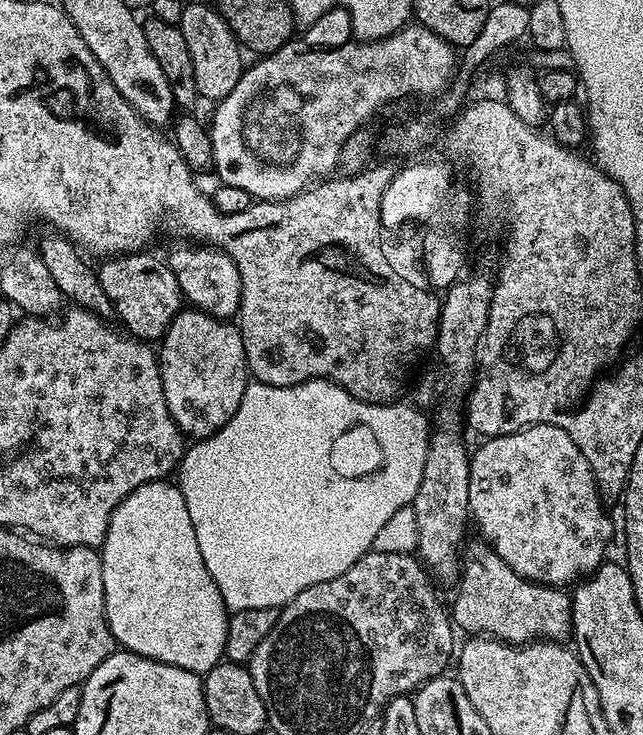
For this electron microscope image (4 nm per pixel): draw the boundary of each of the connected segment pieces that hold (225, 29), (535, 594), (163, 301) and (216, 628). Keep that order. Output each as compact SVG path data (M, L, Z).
M185 3L179 23L182 38L186 38L186 47L190 50L190 62L194 62L194 80L203 99L219 102L238 86L240 75L246 67L246 61L240 57L242 45L220 11L208 4Z
M472 560L463 565L455 585L456 601L452 608L450 604L450 616L455 627L465 628L468 634L494 636L508 644L567 641L572 631L571 595L564 588L536 584L522 578L510 570L510 566L491 563Z
M148 250L139 252L129 252L119 256L113 256L103 261L104 265L99 265L98 275L102 282L102 290L106 290L106 298L110 298L115 315L120 316L120 320L129 328L135 339L141 342L159 341L165 330L172 324L173 318L182 310L182 297L178 278L174 278L172 268L163 259L151 256Z
M152 480L138 486L112 512L108 533L99 549L106 622L123 651L203 674L225 659L230 609L224 605L210 570L206 570L206 562L202 562L202 550L198 550L198 538L194 534L194 522L190 522L190 510L186 510L186 498L182 498L175 483L168 483L172 482Z

